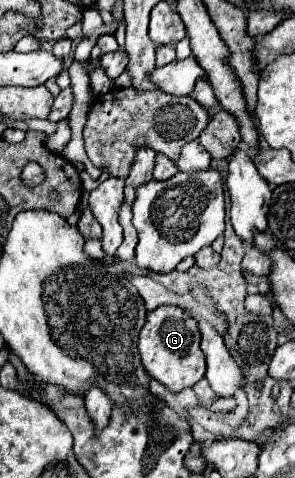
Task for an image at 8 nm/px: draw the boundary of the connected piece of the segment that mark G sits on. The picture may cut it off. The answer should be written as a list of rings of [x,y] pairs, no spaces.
[[[159,306],[147,312],[147,322],[139,334],[139,354],[147,374],[167,386],[171,392],[195,386],[205,376],[205,358],[201,350],[201,332],[195,318],[179,306]]]

